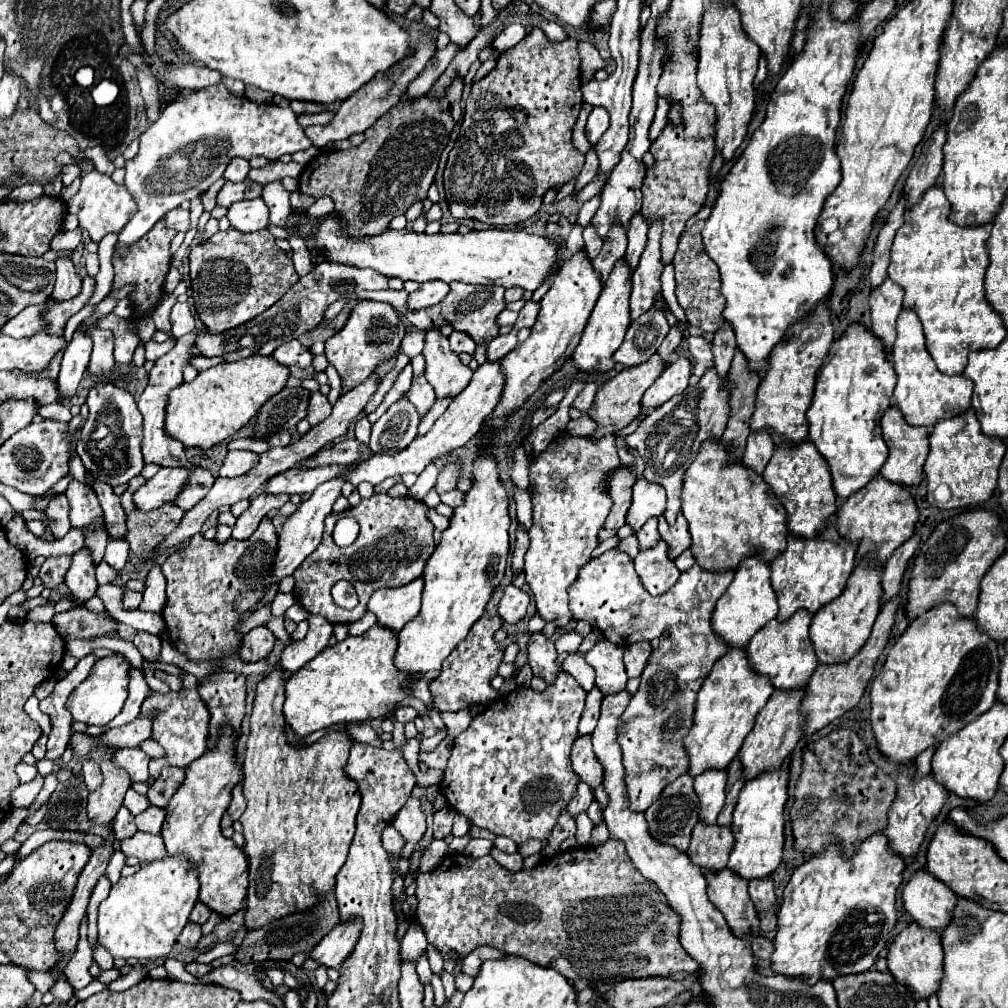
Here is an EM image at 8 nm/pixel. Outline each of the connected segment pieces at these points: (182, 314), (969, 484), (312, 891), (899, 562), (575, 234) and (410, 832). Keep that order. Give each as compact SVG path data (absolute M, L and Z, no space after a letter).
M175 303L171 307L171 313L169 313L169 319L171 319L171 333L179 339L187 333L191 333L195 329L195 315L193 315L193 309L189 303Z
M975 411L959 417L941 419L929 435L931 453L925 461L927 501L939 509L967 509L985 503L997 487L997 471L1005 455L1005 443L983 435Z
M275 669L257 685L255 705L253 705L253 715L251 715L251 733L249 733L249 739L247 739L247 751L245 751L245 763L243 763L243 791L245 791L245 799L247 799L247 809L245 809L245 813L241 815L239 821L243 825L243 837L245 837L243 851L245 851L247 859L249 859L249 877L251 877L251 889L249 889L249 895L247 895L247 911L245 911L245 927L247 927L247 931L259 929L259 927L263 927L263 925L275 921L275 919L287 917L291 913L313 909L315 903L319 905L319 899L323 899L323 895L335 887L335 875L339 873L339 869L343 867L343 863L347 859L351 837L355 835L355 817L357 817L357 809L359 809L359 803L361 803L357 783L343 775L343 763L347 761L347 751L349 751L349 745L353 743L349 739L347 731L329 731L317 743L313 743L309 747L303 747L303 749L295 749L295 747L291 747L287 743L285 717L283 717L283 709L281 709L283 701L285 701L285 691L283 691L285 679L283 679L283 675L285 673L281 669Z
M913 535L907 543L903 543L895 553L893 557L887 561L885 569L883 569L883 577L881 577L881 587L883 587L883 603L893 599L897 593L899 593L899 587L901 587L901 577L907 569L907 563L909 559L913 557L917 545L919 545L919 535Z
M573 225L571 227L571 233L569 233L569 239L567 239L567 243L565 243L565 249L567 249L567 255L569 253L579 253L581 249L585 249L585 243L583 243L583 229L579 227L579 225Z
M409 799L401 809L399 813L395 815L393 819L393 827L405 837L405 849L403 849L403 855L401 857L409 857L413 853L413 847L417 845L417 841L421 841L423 833L425 833L425 813L423 813L423 807L421 807L421 801L419 799Z

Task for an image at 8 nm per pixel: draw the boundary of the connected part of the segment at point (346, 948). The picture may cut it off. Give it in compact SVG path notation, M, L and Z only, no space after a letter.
M355 917L355 919L347 919L333 927L331 933L319 941L319 945L311 951L311 959L315 959L321 965L339 969L341 963L347 959L347 955L355 949L355 943L359 939L363 927L363 919Z

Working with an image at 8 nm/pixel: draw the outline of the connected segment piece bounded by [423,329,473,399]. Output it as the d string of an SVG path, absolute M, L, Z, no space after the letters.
M439 329L427 331L425 349L423 349L427 367L427 381L435 389L437 399L459 395L471 381L473 371L459 361L459 357L449 349L447 337L441 337Z

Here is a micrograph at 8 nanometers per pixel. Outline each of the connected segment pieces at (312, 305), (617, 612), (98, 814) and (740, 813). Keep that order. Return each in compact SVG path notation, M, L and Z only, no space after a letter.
M323 261L309 275L301 277L273 307L263 311L259 317L255 317L249 323L239 325L231 331L225 331L223 335L201 333L195 339L195 345L201 349L201 353L205 357L219 355L225 361L239 361L239 359L245 359L251 355L271 355L275 351L275 347L315 329L321 323L323 311L327 309L327 305L345 297L347 293L363 291L363 289L403 289L403 281L395 279L395 277L379 275L377 271L371 271L371 269L359 269L359 267Z
M609 549L601 557L591 559L587 565L583 565L583 571L579 571L579 583L575 583L575 587L571 587L569 591L569 607L575 619L583 619L587 623L595 621L595 625L603 631L603 635L611 643L631 645L647 639L661 639L659 649L651 653L645 671L641 673L639 689L631 697L617 727L617 741L623 751L623 767L625 767L623 781L629 795L631 811L637 813L647 811L651 803L655 803L661 797L663 789L689 769L689 759L683 747L683 735L687 735L693 723L697 691L701 689L705 677L711 673L715 661L721 659L723 653L727 653L729 649L719 637L715 637L711 629L711 615L717 599L727 591L731 581L733 581L733 571L709 573L703 571L699 565L693 565L689 571L685 571L679 577L679 581L667 593L659 597L651 597L639 583L639 577L633 569L633 561L629 559L629 555L619 549Z
M107 749L101 761L103 781L89 793L87 815L97 825L109 825L123 805L123 797L131 787L131 777L121 767L113 765L113 749Z
M781 769L755 777L747 781L741 789L737 807L733 811L731 829L733 829L735 845L731 849L727 869L747 881L769 877L781 863L781 851L785 843L783 809L787 803L787 783L789 783L789 771Z

